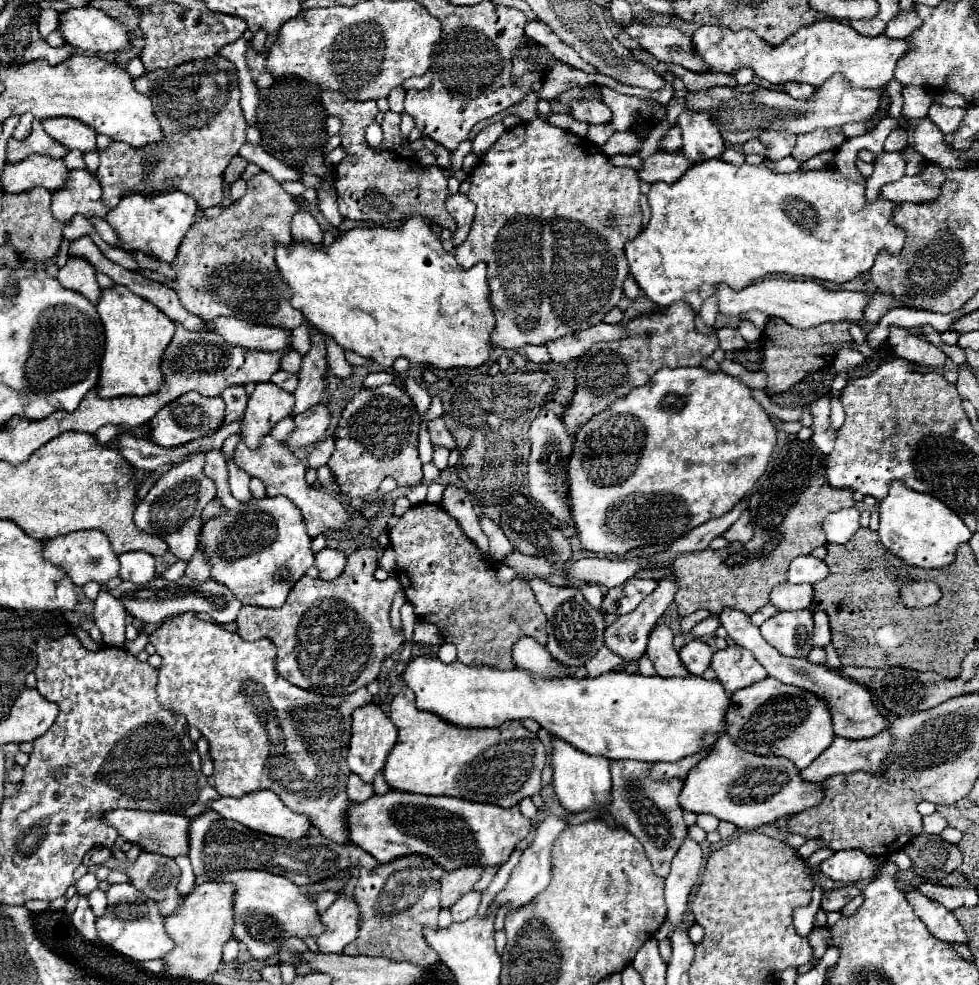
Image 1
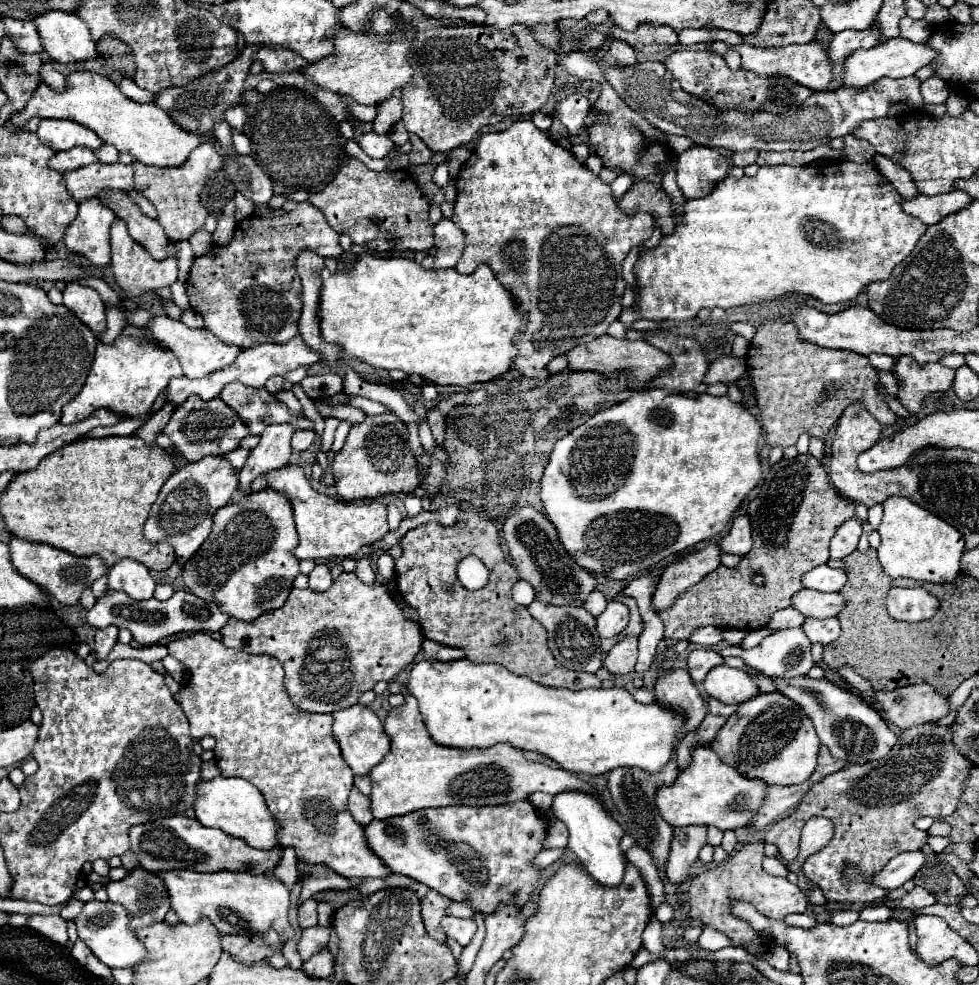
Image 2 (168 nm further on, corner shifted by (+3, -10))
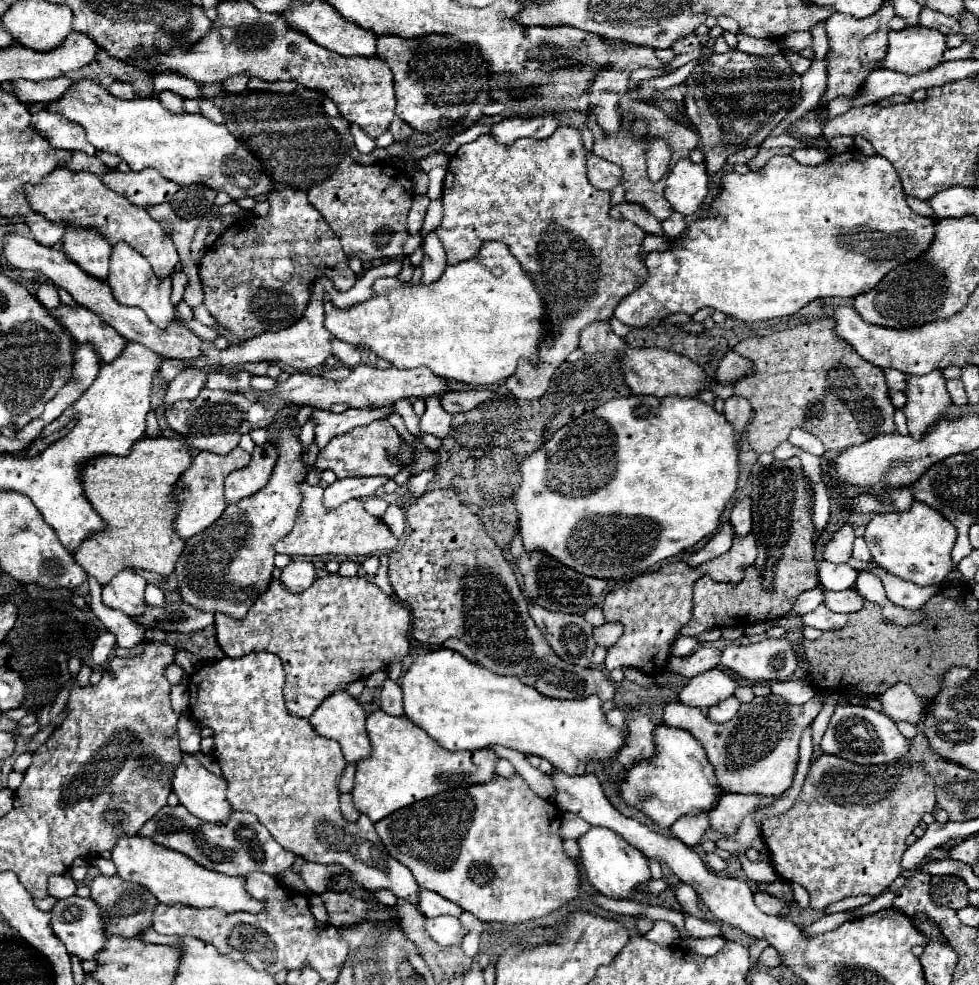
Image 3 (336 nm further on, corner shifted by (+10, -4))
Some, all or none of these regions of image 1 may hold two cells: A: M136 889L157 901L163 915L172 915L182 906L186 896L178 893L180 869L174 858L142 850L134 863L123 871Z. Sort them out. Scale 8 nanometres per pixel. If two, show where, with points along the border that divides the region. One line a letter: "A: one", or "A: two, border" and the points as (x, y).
A: one

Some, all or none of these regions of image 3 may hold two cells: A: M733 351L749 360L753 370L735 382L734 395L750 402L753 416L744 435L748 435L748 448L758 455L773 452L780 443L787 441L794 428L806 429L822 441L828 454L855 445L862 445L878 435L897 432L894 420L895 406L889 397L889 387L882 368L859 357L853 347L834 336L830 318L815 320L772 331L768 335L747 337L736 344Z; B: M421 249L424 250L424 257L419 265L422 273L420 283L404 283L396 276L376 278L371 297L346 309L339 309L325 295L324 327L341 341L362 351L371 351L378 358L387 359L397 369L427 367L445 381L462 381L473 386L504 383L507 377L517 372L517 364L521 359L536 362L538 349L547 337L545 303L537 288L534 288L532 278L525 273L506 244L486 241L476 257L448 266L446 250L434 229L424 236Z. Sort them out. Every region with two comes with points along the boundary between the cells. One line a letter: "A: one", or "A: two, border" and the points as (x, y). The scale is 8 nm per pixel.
A: one
B: two, border (447, 265), (435, 280), (428, 283), (421, 282)

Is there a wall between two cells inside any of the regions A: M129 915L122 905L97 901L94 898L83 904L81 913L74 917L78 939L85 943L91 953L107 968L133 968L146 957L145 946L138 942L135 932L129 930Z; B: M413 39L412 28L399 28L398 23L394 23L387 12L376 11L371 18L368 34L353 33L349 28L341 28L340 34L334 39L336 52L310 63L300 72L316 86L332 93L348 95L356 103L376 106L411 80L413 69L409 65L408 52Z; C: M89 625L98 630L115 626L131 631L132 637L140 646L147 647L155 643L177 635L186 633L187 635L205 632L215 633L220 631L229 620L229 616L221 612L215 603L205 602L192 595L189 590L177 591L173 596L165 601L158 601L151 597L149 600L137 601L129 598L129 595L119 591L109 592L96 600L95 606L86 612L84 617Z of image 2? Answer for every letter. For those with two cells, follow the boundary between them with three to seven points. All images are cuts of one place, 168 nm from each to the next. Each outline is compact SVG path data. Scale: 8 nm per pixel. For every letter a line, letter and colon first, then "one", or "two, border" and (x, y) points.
A: one
B: one
C: one

